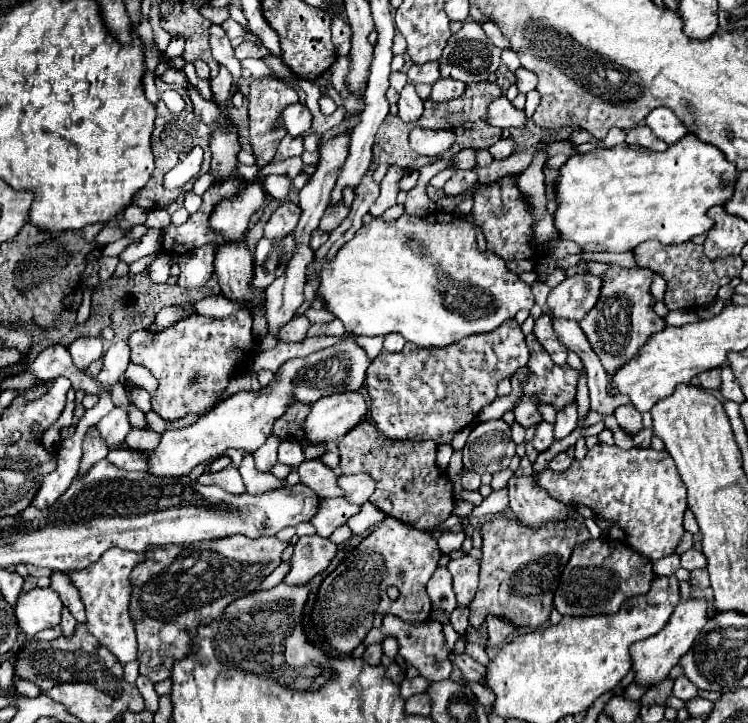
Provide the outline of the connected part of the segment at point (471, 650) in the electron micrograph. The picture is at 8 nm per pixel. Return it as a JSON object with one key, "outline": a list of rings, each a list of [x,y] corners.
{"outline":[[[468,644],[468,646],[466,646],[466,652],[468,652],[470,656],[474,656],[474,658],[476,658],[478,662],[482,662],[482,664],[490,664],[490,658],[488,658],[484,646],[480,646],[480,644]]]}

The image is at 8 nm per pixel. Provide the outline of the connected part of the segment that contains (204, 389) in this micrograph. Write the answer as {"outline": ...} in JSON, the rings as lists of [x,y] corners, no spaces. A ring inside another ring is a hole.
{"outline":[[[238,310],[228,318],[214,320],[204,316],[190,316],[160,332],[156,338],[146,330],[130,336],[132,362],[150,368],[160,382],[156,398],[152,398],[152,410],[164,420],[178,420],[186,414],[200,414],[210,408],[228,386],[236,368],[244,366],[246,354],[254,352],[252,314]],[[198,376],[198,382],[194,380]]]}

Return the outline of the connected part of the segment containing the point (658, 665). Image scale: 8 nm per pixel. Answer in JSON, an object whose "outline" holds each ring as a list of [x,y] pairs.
{"outline":[[[688,598],[688,600],[680,600],[680,604],[676,606],[672,618],[668,620],[666,628],[646,640],[634,642],[630,646],[630,654],[634,660],[634,670],[636,670],[636,684],[644,684],[644,686],[654,686],[658,682],[662,682],[664,678],[668,678],[670,670],[680,662],[680,658],[690,650],[690,646],[694,644],[696,636],[700,634],[700,630],[704,628],[704,624],[708,622],[708,604],[706,600],[696,600],[696,598]]]}

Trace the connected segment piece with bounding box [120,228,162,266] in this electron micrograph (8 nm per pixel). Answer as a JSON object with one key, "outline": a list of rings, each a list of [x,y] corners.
{"outline":[[[150,228],[138,242],[130,244],[122,254],[120,254],[120,260],[126,262],[128,266],[144,256],[150,256],[150,254],[156,254],[162,250],[162,230],[156,230],[156,228]]]}

